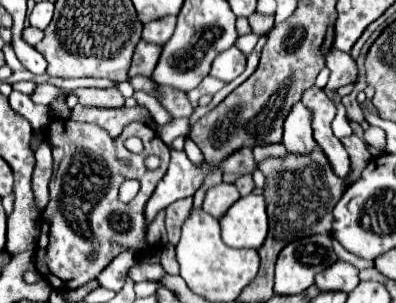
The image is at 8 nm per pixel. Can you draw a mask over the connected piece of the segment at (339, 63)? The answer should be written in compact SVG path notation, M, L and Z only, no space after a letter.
M332 48L328 52L328 58L326 58L326 68L330 68L330 80L326 84L328 90L338 90L346 84L354 84L356 82L356 76L358 76L358 68L356 68L356 62L352 60L350 54L342 52L342 50L336 50Z

